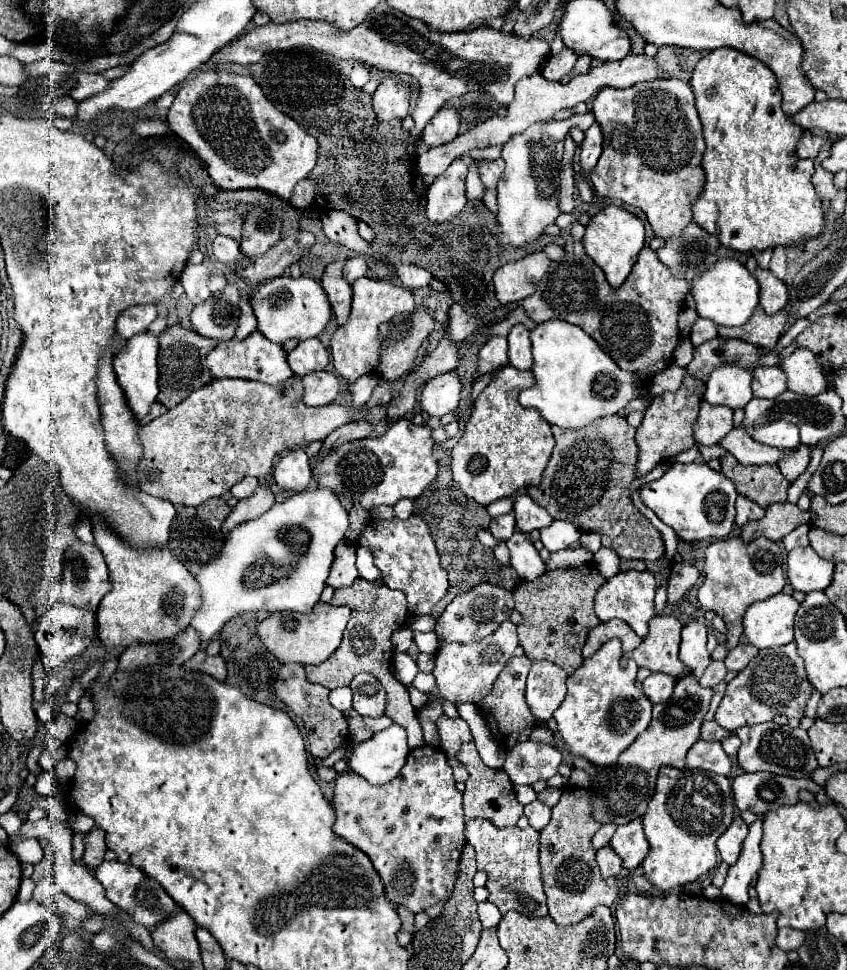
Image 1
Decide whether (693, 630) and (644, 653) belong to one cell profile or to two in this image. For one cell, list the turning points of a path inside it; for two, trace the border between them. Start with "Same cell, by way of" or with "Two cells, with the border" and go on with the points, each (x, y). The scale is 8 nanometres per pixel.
Two cells, with the border (684, 623), (681, 630), (679, 658), (682, 660), (682, 663), (685, 663), (687, 665), (687, 668), (689, 669), (688, 673)

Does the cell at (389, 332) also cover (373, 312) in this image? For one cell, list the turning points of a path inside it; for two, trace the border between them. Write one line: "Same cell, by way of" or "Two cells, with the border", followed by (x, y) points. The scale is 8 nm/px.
Two cells, with the border (377, 373), (382, 348), (379, 326), (383, 322), (390, 321), (394, 315), (414, 312), (415, 310)

